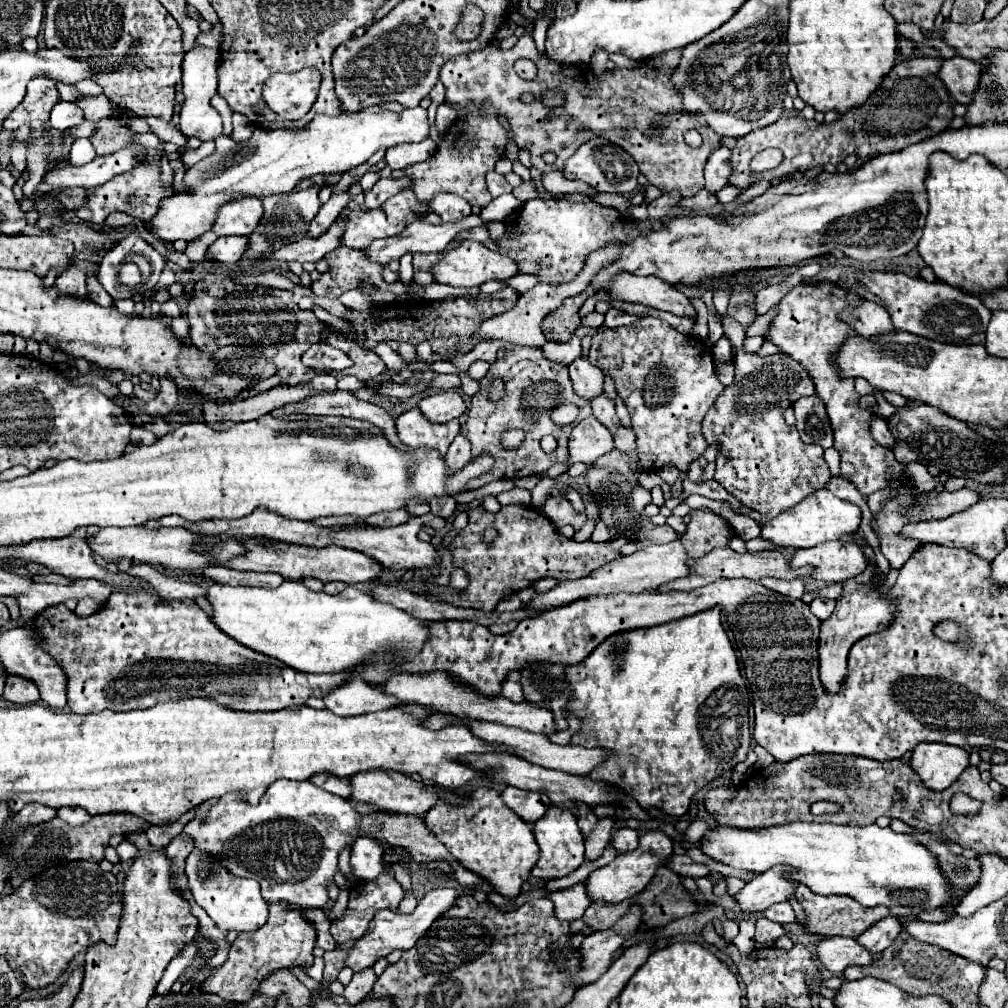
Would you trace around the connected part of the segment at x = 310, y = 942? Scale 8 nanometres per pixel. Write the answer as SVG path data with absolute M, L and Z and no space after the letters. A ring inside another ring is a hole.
M272 902L268 908L268 922L254 932L238 934L238 938L232 942L228 960L210 972L210 976L202 982L204 992L216 992L224 1000L230 1002L244 1002L258 990L258 982L278 970L278 968L290 968L290 966L306 966L312 964L312 948L316 942L316 928L310 920L306 920L304 910L288 910L290 906L284 902Z

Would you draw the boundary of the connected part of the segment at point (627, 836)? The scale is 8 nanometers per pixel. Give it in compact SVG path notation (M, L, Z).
M620 828L620 830L614 834L614 838L612 838L612 846L614 846L618 852L634 850L634 848L636 848L636 836L638 836L636 830Z

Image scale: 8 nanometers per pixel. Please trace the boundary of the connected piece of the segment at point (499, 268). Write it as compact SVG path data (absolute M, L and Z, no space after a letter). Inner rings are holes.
M464 240L458 248L450 250L436 266L432 266L432 274L434 274L436 282L440 282L440 284L450 284L450 286L480 286L480 284L484 284L488 280L508 280L508 278L516 276L518 274L518 266L506 254L494 252L494 250L486 248L480 242Z

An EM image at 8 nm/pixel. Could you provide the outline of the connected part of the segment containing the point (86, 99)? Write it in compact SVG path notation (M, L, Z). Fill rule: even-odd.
M104 94L98 96L78 96L74 100L76 106L80 106L84 110L84 118L86 120L100 120L112 114L112 104L108 102L108 98Z

